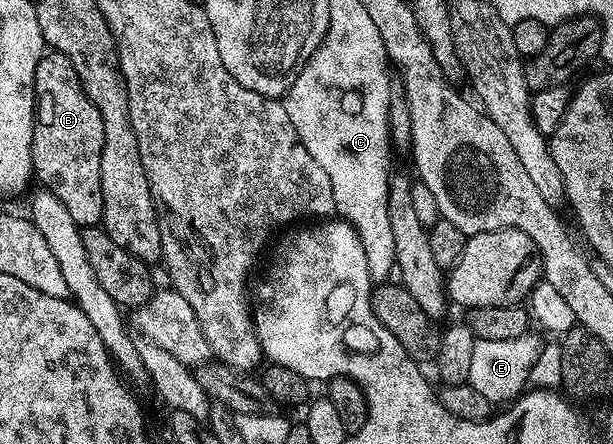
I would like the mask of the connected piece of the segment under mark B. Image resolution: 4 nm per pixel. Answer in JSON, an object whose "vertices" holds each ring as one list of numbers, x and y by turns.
{"vertices":[[56,51,46,52,35,67,35,116,33,119,33,172,36,180,67,207,71,219,82,227,102,224,101,156,103,119,81,86,79,75,67,59]]}

